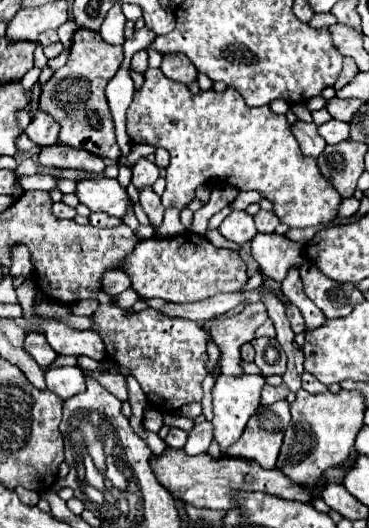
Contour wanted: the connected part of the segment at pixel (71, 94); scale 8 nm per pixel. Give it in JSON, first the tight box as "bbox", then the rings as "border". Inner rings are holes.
{"bbox":[40,28,124,160],"border":[[[78,28],[72,38],[72,50],[68,56],[68,62],[52,74],[52,78],[42,86],[42,96],[40,96],[40,108],[44,108],[48,114],[56,116],[60,122],[60,142],[62,144],[72,144],[74,148],[84,148],[100,158],[108,160],[118,160],[120,158],[120,148],[116,144],[114,136],[114,122],[108,110],[108,100],[104,94],[106,84],[112,80],[112,76],[118,72],[120,64],[124,60],[124,50],[122,46],[112,46],[106,44],[96,30],[88,28]],[[96,112],[102,120],[100,128],[92,128],[86,122],[86,114]]]}

